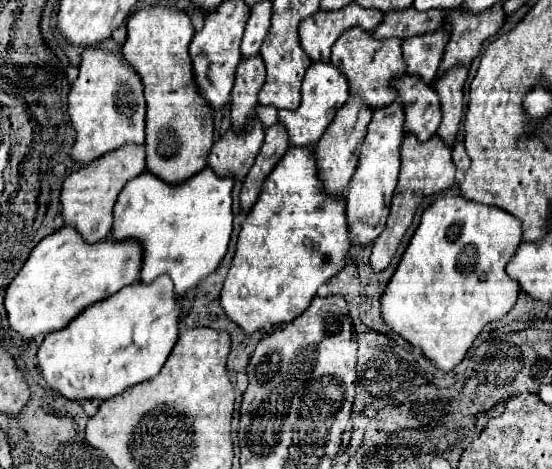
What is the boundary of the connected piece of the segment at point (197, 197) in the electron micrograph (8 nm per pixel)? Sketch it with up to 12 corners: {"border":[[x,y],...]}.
{"border":[[233,175],[123,187],[111,237],[141,241],[141,281],[183,295],[219,267]]}

